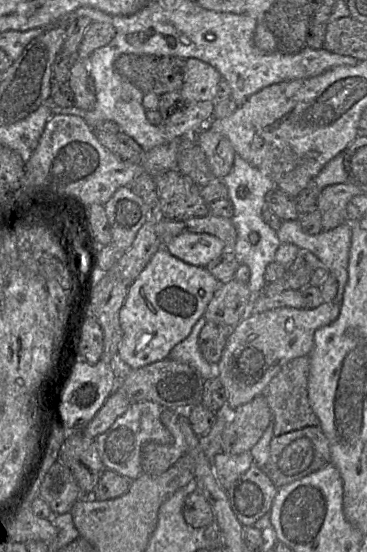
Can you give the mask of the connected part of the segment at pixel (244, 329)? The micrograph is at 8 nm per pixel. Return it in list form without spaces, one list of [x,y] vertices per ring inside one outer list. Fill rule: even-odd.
[[[333,301],[324,302],[312,309],[292,307],[275,308],[258,314],[247,314],[230,330],[221,358],[215,365],[215,375],[220,379],[225,389],[227,401],[216,412],[216,422],[211,430],[199,438],[199,447],[210,460],[213,460],[217,453],[222,452],[222,432],[236,408],[262,395],[271,379],[287,362],[297,357],[309,355],[314,346],[315,331],[335,321],[339,316],[340,309],[341,306]]]

